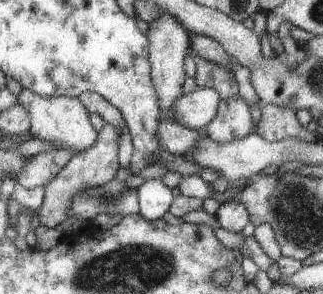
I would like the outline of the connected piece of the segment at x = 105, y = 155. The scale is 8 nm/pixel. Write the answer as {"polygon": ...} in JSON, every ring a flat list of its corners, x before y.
{"polygon":[[105,123,99,134,97,143,91,149,74,154,70,162,45,187,44,203,38,213,40,226,57,228,68,217,67,212,76,193,85,188,103,185,116,176,119,170,120,131]]}

